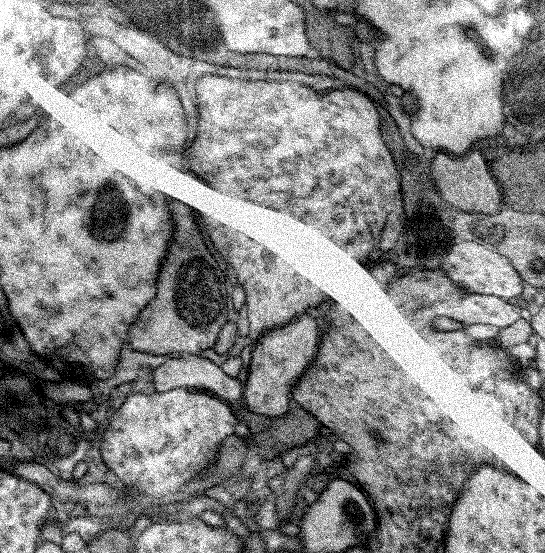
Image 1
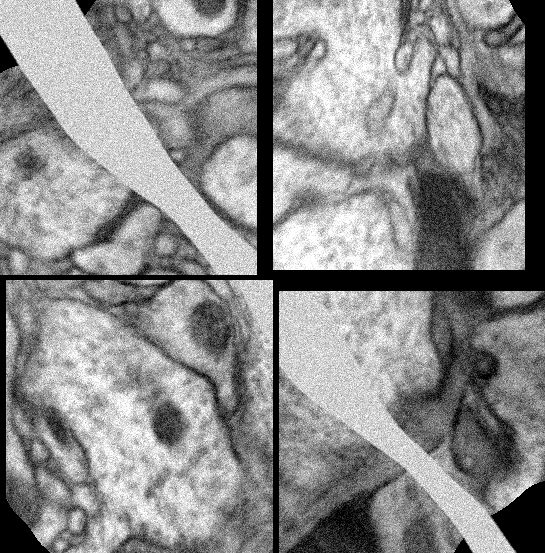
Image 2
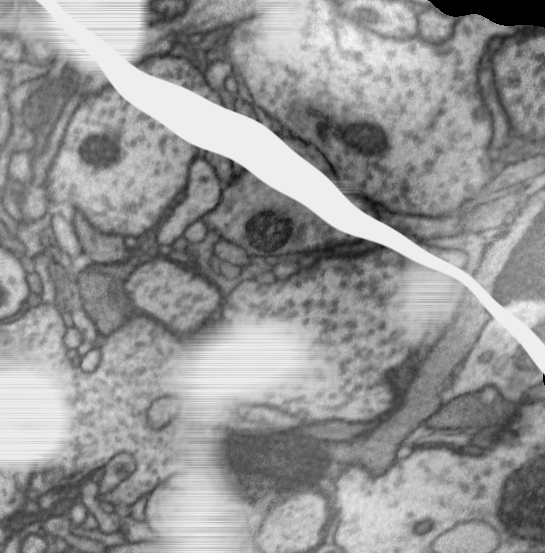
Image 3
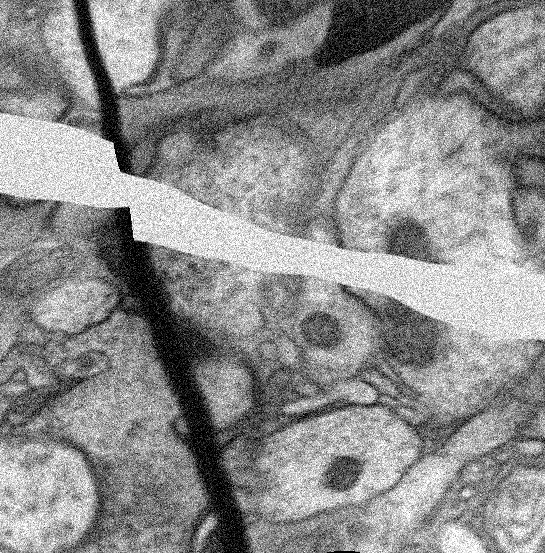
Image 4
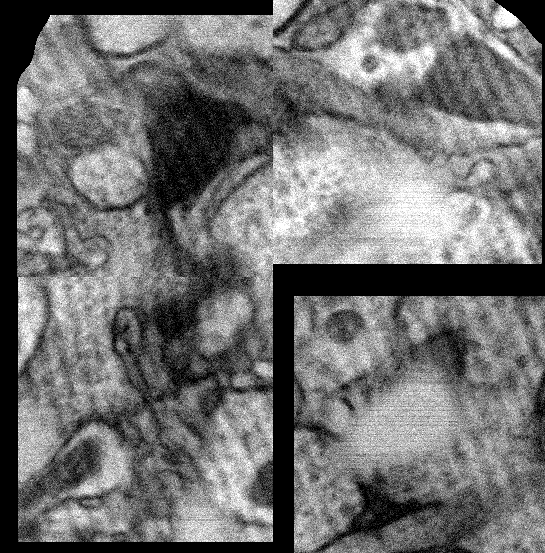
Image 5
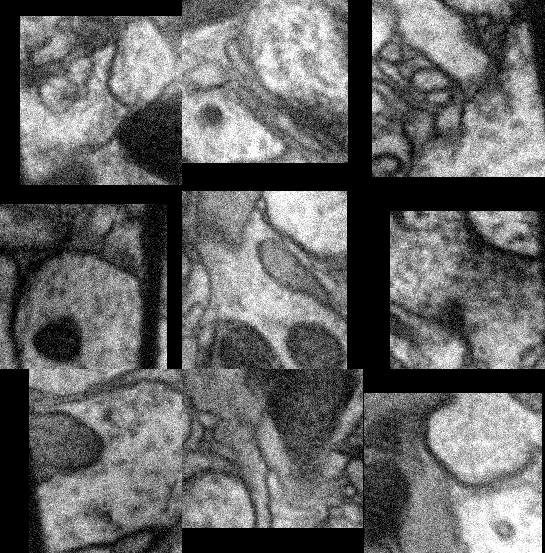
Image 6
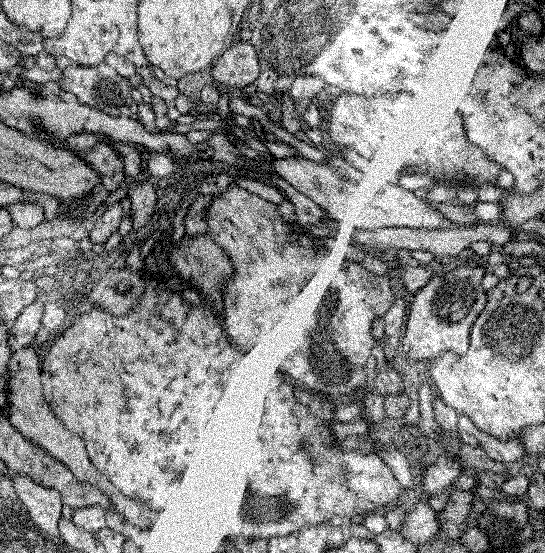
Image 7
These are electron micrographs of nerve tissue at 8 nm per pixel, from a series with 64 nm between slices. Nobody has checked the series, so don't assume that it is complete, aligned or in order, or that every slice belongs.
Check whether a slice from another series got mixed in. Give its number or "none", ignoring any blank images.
7

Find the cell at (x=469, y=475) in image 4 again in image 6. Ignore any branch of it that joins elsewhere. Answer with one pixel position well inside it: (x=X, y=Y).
(x=426, y=81)

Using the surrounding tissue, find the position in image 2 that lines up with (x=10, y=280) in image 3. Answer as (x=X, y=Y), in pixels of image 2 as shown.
(x=198, y=20)

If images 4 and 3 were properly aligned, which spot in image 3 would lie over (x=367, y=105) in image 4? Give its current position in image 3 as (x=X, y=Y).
(x=469, y=229)

